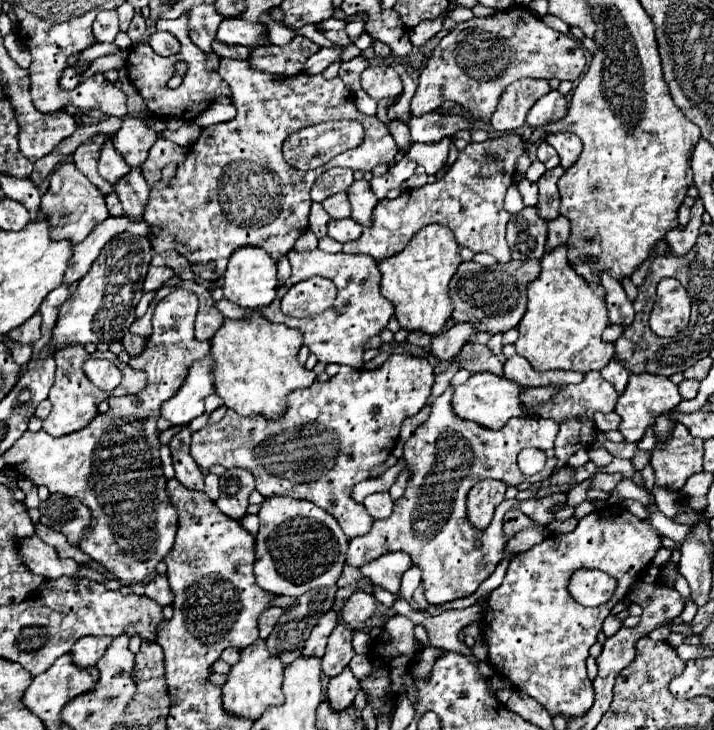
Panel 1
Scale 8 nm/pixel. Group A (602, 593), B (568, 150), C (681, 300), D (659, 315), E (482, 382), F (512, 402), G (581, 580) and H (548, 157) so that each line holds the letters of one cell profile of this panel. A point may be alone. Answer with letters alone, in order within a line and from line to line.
A G
B
C D
E F
H

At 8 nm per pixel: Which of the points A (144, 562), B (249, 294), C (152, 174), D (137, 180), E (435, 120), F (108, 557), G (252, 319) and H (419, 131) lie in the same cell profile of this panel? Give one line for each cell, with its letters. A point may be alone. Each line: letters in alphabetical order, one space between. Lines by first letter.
A F
B
C
D
E H
G

